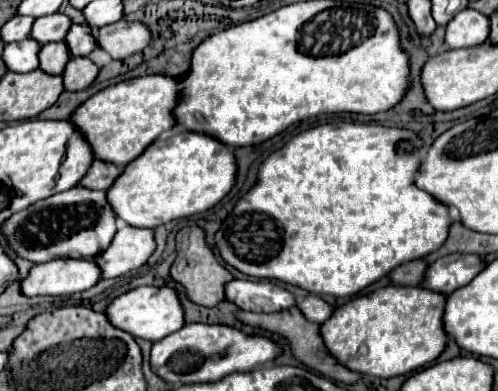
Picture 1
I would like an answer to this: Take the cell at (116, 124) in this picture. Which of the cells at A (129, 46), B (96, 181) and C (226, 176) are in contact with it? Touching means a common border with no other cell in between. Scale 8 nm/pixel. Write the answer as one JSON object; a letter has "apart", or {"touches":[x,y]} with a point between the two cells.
{"A":"apart","B":{"touches":[108,162]},"C":{"touches":[147,146]}}

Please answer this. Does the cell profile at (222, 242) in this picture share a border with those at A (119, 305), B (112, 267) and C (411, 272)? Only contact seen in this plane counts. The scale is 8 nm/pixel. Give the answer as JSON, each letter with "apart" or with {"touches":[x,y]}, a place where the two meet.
{"A":"apart","B":"apart","C":{"touches":[402,263]}}

